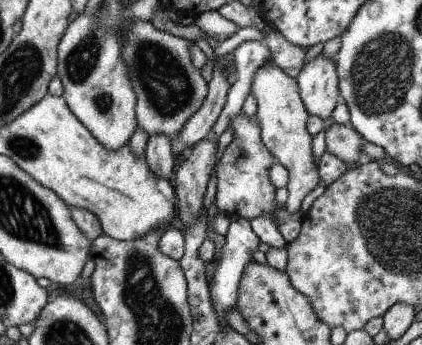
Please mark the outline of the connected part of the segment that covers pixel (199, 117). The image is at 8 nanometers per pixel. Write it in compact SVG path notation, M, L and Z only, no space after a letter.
M232 51L229 57L213 60L212 79L208 83L208 93L200 110L197 110L187 120L182 130L172 138L175 156L212 134L212 128L225 106L227 90L232 86L227 81L227 72L229 73L232 66L235 66L234 54L235 51Z

